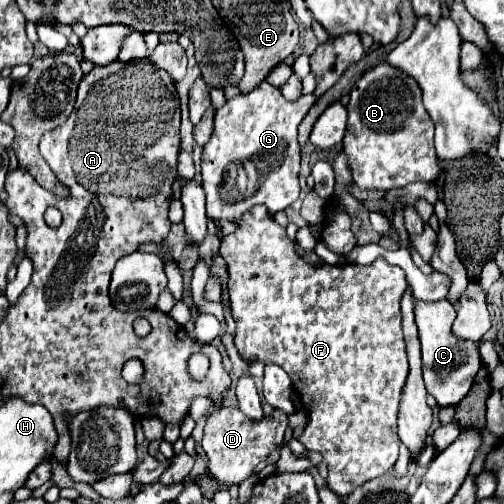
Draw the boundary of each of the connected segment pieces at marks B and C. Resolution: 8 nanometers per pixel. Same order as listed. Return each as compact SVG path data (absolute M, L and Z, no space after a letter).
M380 62L354 84L348 104L348 128L344 136L344 152L352 168L352 180L356 186L366 190L390 190L404 188L418 180L438 178L438 156L434 150L434 122L430 120L424 104L420 86L412 76L396 70L388 62Z
M448 300L416 302L414 314L422 344L422 370L424 370L426 390L436 398L436 404L440 408L454 406L470 392L470 386L478 374L478 366L482 362L478 344L472 340L456 338L452 334L452 322L456 318L456 310Z

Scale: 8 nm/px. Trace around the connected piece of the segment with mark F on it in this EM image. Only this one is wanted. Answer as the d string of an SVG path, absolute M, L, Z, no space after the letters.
M254 206L252 210L244 212L238 220L236 220L236 232L222 236L222 244L220 244L220 256L226 260L228 264L228 288L230 288L230 302L232 302L232 318L236 322L236 330L234 330L234 344L238 354L242 356L242 360L250 362L250 360L262 360L264 364L278 364L282 366L288 376L292 378L292 386L294 390L300 394L304 408L308 410L308 424L304 426L302 436L298 438L302 442L304 448L308 450L316 450L322 454L324 462L328 464L328 488L336 494L350 494L356 486L384 474L386 470L390 470L396 460L398 460L398 432L396 432L396 418L398 418L398 404L400 404L400 394L402 394L402 386L404 380L408 376L408 360L406 360L406 348L404 348L404 338L402 338L402 326L400 326L400 298L406 290L406 274L402 268L398 266L390 266L384 258L374 260L368 266L358 266L358 264L320 264L320 266L312 266L308 262L304 262L296 250L294 250L294 242L288 238L286 228L282 228L280 224L274 222L272 214L268 212L266 206Z

